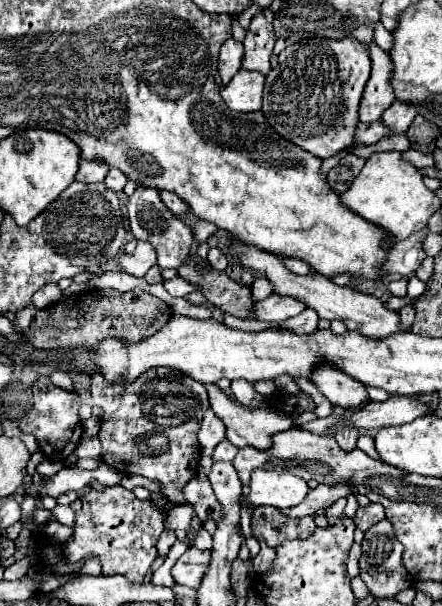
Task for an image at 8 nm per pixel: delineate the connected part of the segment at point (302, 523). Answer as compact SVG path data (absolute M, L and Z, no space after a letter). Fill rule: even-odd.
M255 507L253 521L251 521L251 535L255 539L263 539L269 547L277 547L285 541L293 539L307 539L317 529L315 519L311 515L293 519L283 515L275 507Z

